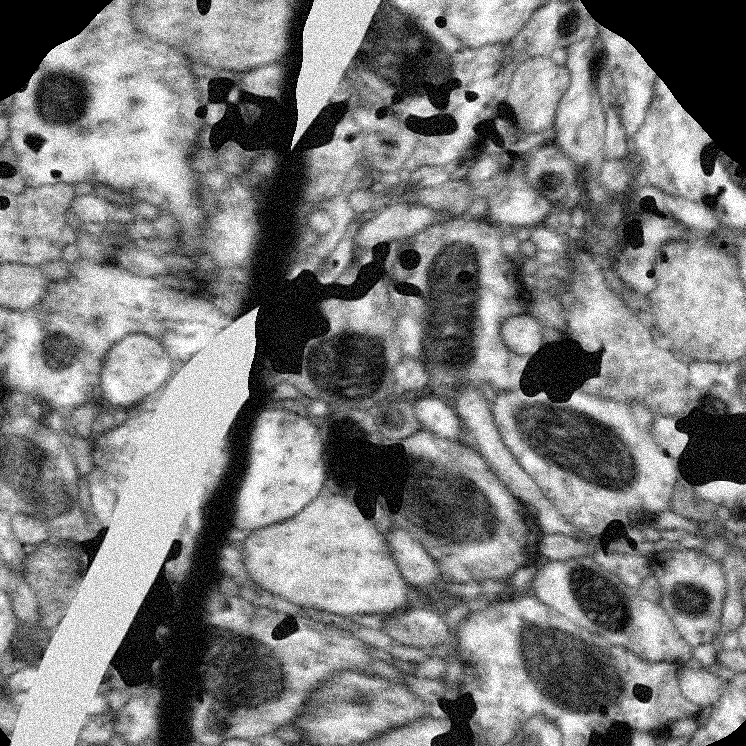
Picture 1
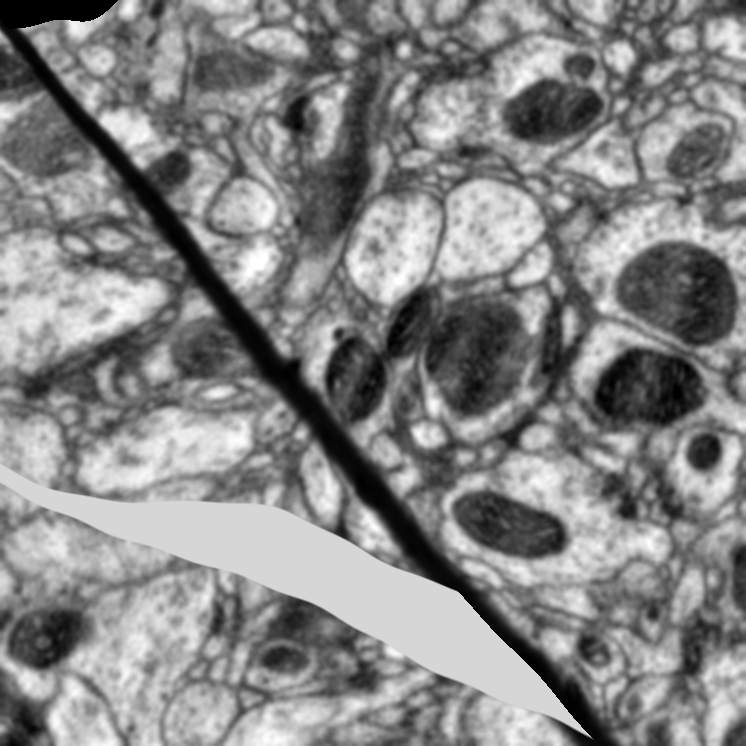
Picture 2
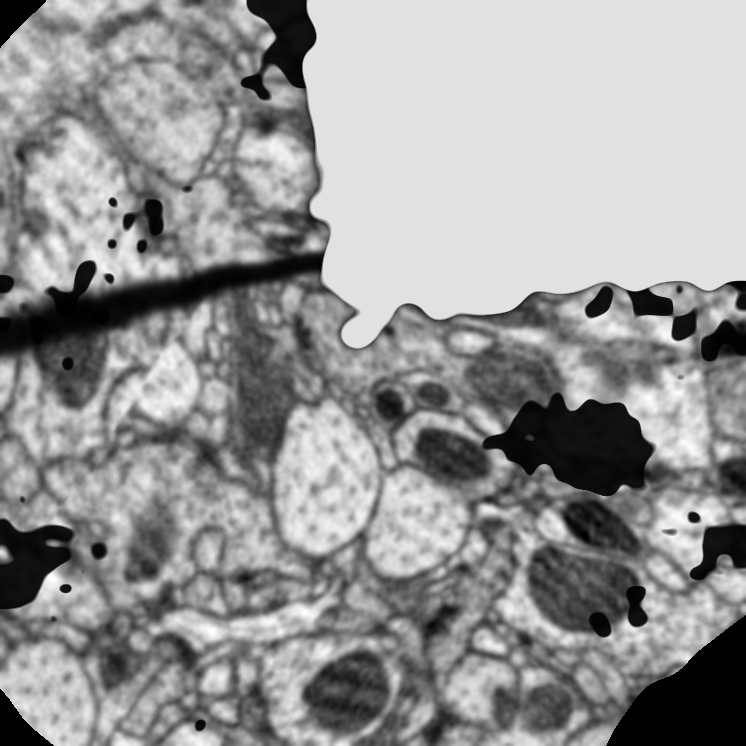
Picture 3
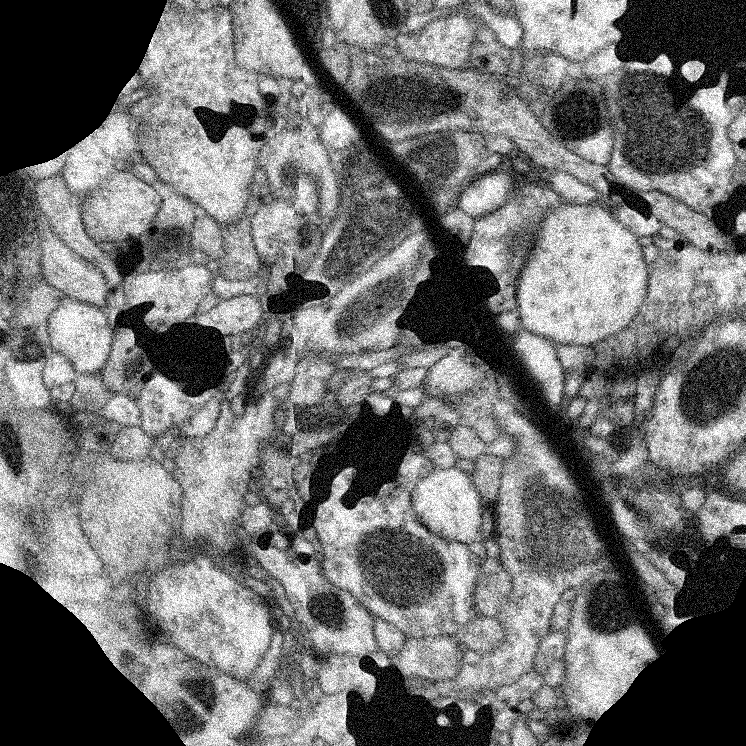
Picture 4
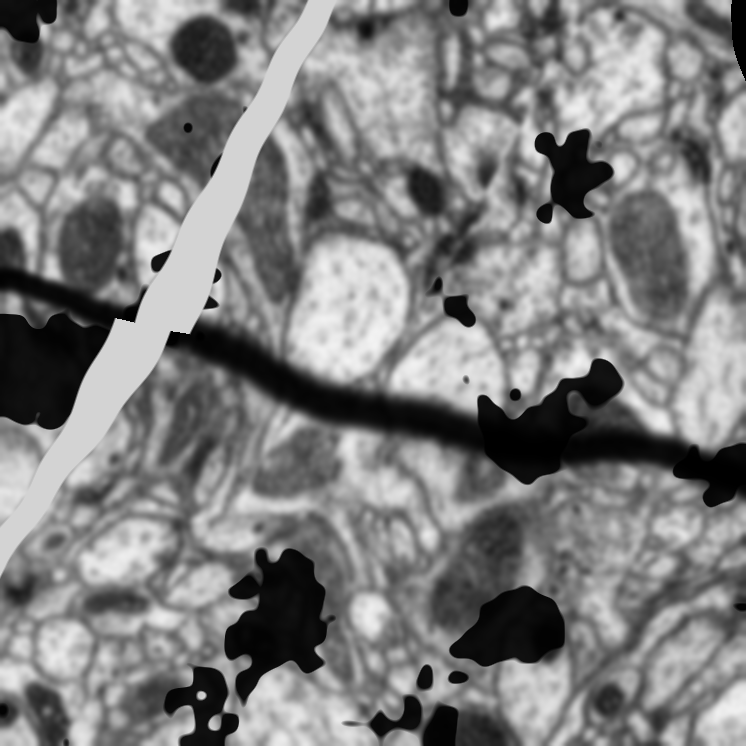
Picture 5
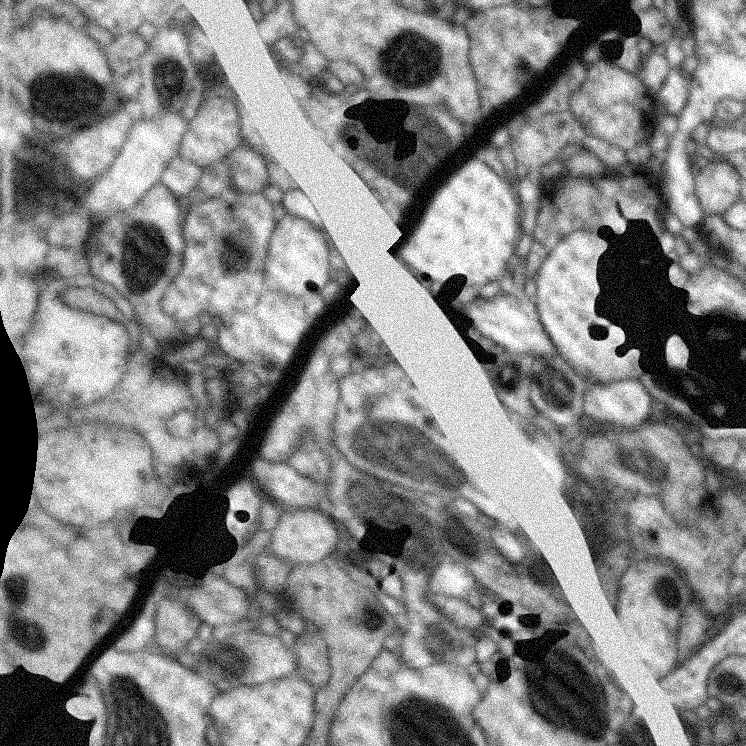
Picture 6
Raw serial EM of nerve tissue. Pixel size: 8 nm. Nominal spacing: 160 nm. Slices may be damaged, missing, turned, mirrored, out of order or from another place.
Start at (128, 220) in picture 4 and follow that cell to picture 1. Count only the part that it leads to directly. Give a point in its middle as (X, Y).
(535, 91)

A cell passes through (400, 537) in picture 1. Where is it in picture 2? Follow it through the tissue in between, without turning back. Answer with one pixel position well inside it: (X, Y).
(535, 266)

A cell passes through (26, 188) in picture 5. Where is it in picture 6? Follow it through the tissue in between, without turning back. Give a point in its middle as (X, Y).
(180, 177)

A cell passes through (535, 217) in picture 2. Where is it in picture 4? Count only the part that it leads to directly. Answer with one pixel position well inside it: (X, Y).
(583, 275)

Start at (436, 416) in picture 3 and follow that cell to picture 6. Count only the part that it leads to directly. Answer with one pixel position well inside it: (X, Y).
(515, 325)

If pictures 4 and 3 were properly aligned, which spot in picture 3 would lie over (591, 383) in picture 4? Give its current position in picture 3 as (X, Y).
(338, 569)

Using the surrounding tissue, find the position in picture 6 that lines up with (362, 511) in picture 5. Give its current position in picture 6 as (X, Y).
(452, 499)

